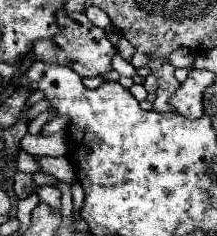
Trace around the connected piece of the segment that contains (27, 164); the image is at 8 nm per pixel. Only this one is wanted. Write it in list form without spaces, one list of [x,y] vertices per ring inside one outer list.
[[[24,149],[18,153],[16,165],[18,165],[18,171],[24,171],[24,173],[40,173],[40,165],[38,165],[36,157],[32,157]]]

